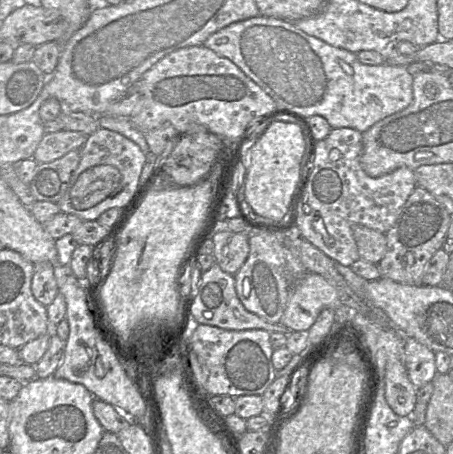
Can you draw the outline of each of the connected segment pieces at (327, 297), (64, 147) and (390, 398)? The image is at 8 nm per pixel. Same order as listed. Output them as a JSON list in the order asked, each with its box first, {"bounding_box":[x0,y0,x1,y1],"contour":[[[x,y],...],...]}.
[{"bounding_box":[279,273,340,331],"contour":[[[306,273],[296,285],[287,302],[284,314],[279,323],[293,331],[308,331],[324,309],[336,309],[340,305],[339,293],[325,278],[316,273]]]},{"bounding_box":[32,130,88,163],"contour":[[[69,130],[46,133],[38,144],[32,158],[37,163],[52,162],[71,150],[81,148],[87,141],[88,136],[83,132]]]},{"bounding_box":[385,359,416,417],"contour":[[[389,359],[385,371],[385,399],[392,411],[402,417],[412,413],[416,392],[402,359]]]}]

